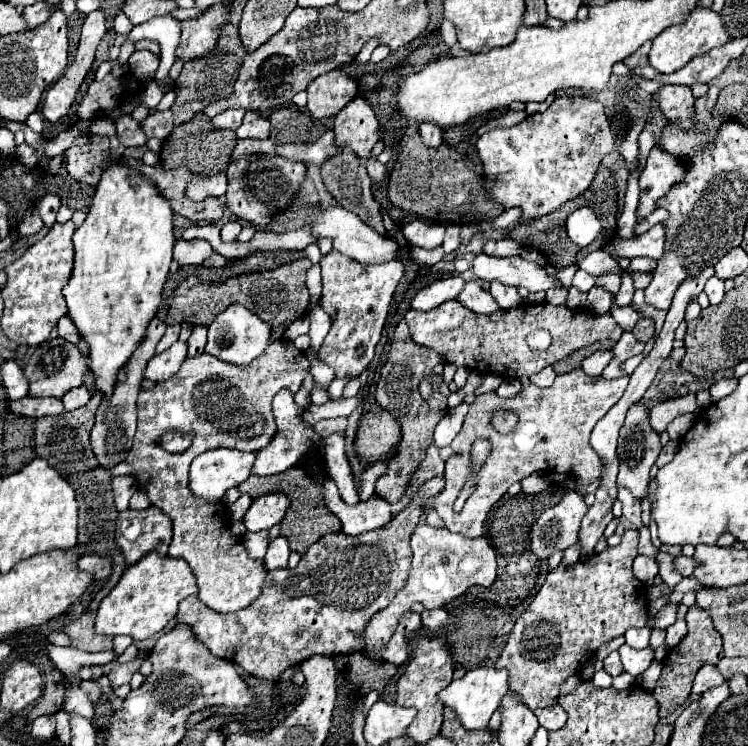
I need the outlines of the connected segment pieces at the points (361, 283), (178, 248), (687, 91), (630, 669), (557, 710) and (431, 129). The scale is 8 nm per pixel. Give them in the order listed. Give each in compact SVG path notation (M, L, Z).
M339 252L323 256L319 266L323 272L323 296L319 304L333 318L333 326L325 342L321 344L319 358L327 366L335 368L337 378L355 378L373 360L393 292L403 278L405 268L401 260L391 260L383 264L361 264L351 258L345 258Z
M179 238L175 242L173 260L179 266L199 266L211 254L213 254L213 248L209 246L209 242L203 242L203 240L191 240L191 242L187 242L187 240Z
M671 86L661 88L661 112L667 122L679 122L685 128L693 126L693 104L695 98L689 86Z
M623 644L619 648L619 654L621 654L621 662L623 662L625 672L631 676L643 674L649 668L649 664L653 662L653 648L649 648L649 646L643 650L635 650L635 648Z
M559 704L555 708L539 708L535 710L535 716L539 720L539 726L545 730L559 730L567 722L567 714Z
M423 122L421 124L421 138L423 138L423 142L427 144L427 146L433 146L433 148L437 148L439 144L441 144L441 134L443 134L443 130L441 130L441 126L433 126L431 122Z

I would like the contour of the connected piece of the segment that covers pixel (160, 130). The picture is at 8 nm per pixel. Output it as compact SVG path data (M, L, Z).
M153 110L145 122L141 122L141 128L143 132L151 138L159 138L159 140L165 140L171 130L173 130L173 114L167 110L167 112L159 112L159 110Z

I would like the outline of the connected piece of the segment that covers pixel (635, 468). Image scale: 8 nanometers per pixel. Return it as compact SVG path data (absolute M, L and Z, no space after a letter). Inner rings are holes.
M635 402L625 418L625 424L619 432L619 446L617 446L617 458L619 458L619 476L617 486L631 490L635 498L643 498L647 484L649 484L649 470L655 464L657 456L661 452L659 434L649 426L649 408L643 402Z

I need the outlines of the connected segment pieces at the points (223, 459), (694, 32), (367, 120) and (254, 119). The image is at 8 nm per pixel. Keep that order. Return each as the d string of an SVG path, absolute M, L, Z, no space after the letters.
M217 448L203 452L191 464L191 490L197 498L217 502L223 494L251 476L255 452Z
M693 8L685 22L665 28L653 40L653 48L649 52L649 64L655 70L659 70L661 74L673 74L675 70L681 70L685 64L689 64L695 56L701 56L701 54L709 52L711 48L723 46L729 40L731 40L731 36L727 34L727 30L721 22L721 16L717 12L713 12L711 8Z
M357 96L335 116L333 130L337 144L349 144L359 158L371 158L373 146L381 140L379 128L375 110Z
M249 112L237 130L237 138L269 138L269 120L257 112Z

